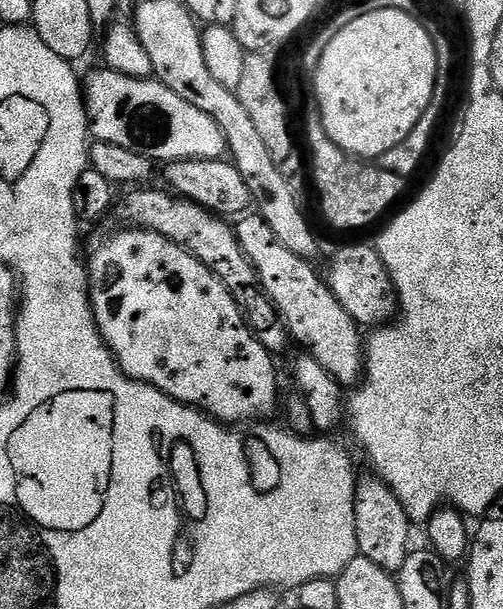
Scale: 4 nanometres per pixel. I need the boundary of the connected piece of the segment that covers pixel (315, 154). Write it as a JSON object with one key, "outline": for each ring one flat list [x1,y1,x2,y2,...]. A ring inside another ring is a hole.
{"outline":[[312,113,304,119,304,139,308,142,308,151,312,154,312,165,310,161,310,179,316,182,316,195,320,198,320,211,324,219,332,227,340,231,360,231,363,227,371,225,375,219,380,219,396,203,396,198,403,193,406,187,405,180,398,178,394,173,386,173,375,162,365,161,347,155,326,133,319,114]]}

